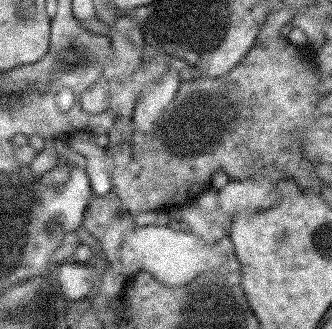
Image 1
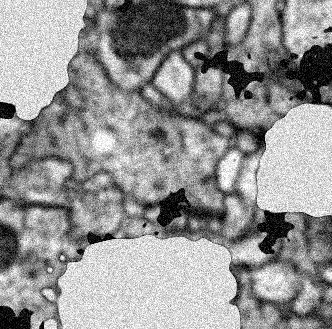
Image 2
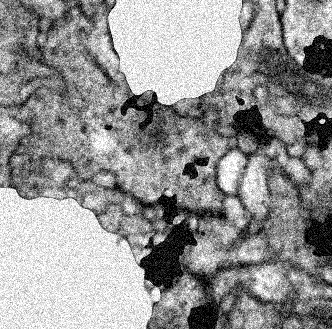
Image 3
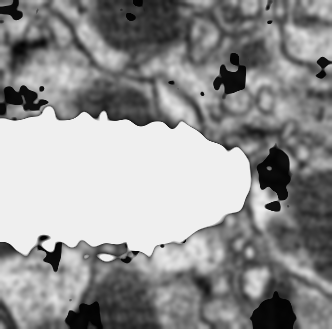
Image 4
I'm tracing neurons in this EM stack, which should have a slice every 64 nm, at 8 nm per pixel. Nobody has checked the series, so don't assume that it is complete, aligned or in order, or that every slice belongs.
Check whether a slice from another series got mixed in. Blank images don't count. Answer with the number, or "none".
none

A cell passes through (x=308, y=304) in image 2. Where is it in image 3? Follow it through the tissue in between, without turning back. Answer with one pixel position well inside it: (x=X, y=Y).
(x=307, y=287)

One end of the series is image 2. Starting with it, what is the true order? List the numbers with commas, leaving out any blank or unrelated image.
2, 3, 1, 4

